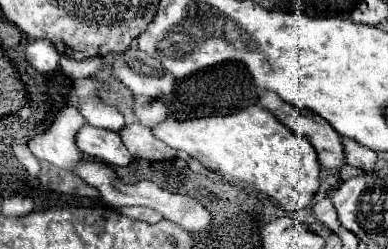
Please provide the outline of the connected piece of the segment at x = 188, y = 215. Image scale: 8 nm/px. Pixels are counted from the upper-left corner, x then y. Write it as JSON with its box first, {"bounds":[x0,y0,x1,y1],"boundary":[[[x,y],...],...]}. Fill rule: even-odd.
{"bounds":[74,159,212,231],"boundary":[[[82,159],[82,165],[78,165],[78,169],[74,169],[74,175],[78,175],[80,179],[84,179],[88,185],[96,187],[104,201],[108,205],[114,205],[114,207],[126,207],[126,205],[142,205],[142,207],[150,207],[154,211],[158,211],[164,219],[180,225],[182,229],[186,231],[202,231],[210,225],[212,221],[212,215],[204,209],[204,206],[196,199],[188,197],[187,195],[172,193],[164,190],[152,181],[142,180],[135,184],[126,184],[120,177],[114,173],[112,167],[108,167],[106,163],[102,161],[90,161],[90,159]]]}

